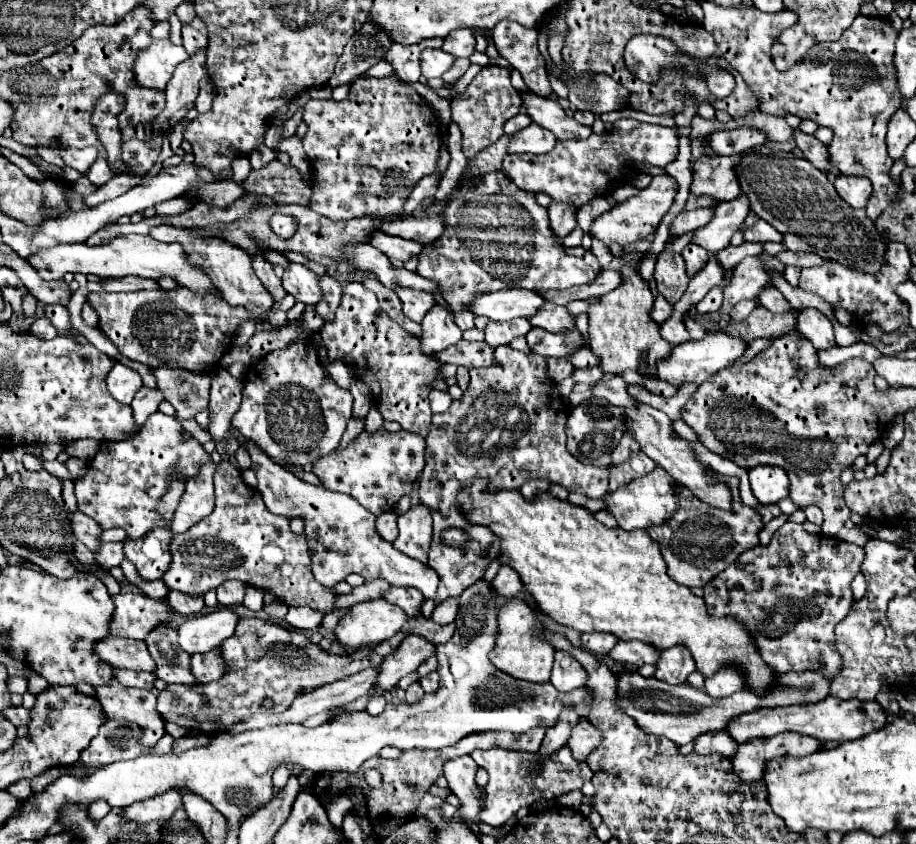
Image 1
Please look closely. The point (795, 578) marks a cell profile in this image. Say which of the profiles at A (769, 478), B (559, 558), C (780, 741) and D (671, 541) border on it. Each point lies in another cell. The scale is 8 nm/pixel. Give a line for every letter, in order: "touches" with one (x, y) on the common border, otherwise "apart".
A: apart
B: touches (745, 628)
C: apart
D: touches (730, 564)

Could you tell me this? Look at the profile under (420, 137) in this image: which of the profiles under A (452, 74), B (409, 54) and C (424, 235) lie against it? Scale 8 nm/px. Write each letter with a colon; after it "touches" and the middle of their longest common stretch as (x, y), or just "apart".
A: apart
B: touches (399, 79)
C: touches (393, 217)

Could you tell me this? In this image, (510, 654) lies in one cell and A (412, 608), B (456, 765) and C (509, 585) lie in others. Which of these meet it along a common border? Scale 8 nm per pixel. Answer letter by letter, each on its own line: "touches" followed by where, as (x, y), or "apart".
A: apart
B: apart
C: touches (511, 597)

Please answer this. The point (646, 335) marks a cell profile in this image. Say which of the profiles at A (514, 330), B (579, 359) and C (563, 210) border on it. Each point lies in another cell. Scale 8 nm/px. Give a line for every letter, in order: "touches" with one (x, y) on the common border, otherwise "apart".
A: apart
B: touches (595, 354)
C: apart

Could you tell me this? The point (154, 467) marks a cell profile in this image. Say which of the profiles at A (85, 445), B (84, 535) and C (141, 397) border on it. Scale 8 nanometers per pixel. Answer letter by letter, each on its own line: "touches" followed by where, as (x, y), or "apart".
A: touches (96, 454)
B: touches (91, 518)
C: touches (148, 416)

